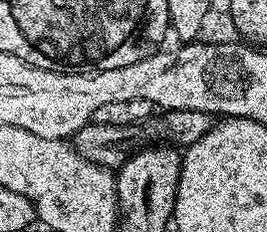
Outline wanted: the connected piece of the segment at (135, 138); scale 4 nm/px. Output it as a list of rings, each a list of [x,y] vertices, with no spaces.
[[[194,109],[156,113],[152,118],[131,127],[98,125],[90,122],[76,132],[74,146],[79,155],[94,161],[99,167],[118,169],[127,161],[130,152],[137,145],[171,145],[177,149],[183,149],[194,145],[194,141],[198,141],[198,137],[202,137],[210,130],[213,122],[213,116]]]

